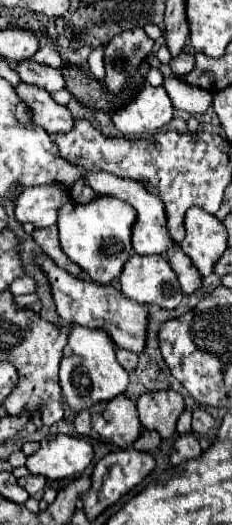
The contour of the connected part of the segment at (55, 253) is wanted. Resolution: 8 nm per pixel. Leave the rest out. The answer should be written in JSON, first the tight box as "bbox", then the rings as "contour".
{"bbox":[34,226,80,276],"contour":[[[50,226],[50,228],[40,228],[40,230],[34,230],[34,240],[36,244],[42,248],[42,252],[52,258],[60,268],[64,268],[66,272],[70,272],[72,276],[80,276],[80,268],[62,252],[60,248],[60,242],[58,242],[58,228],[56,226]]]}

